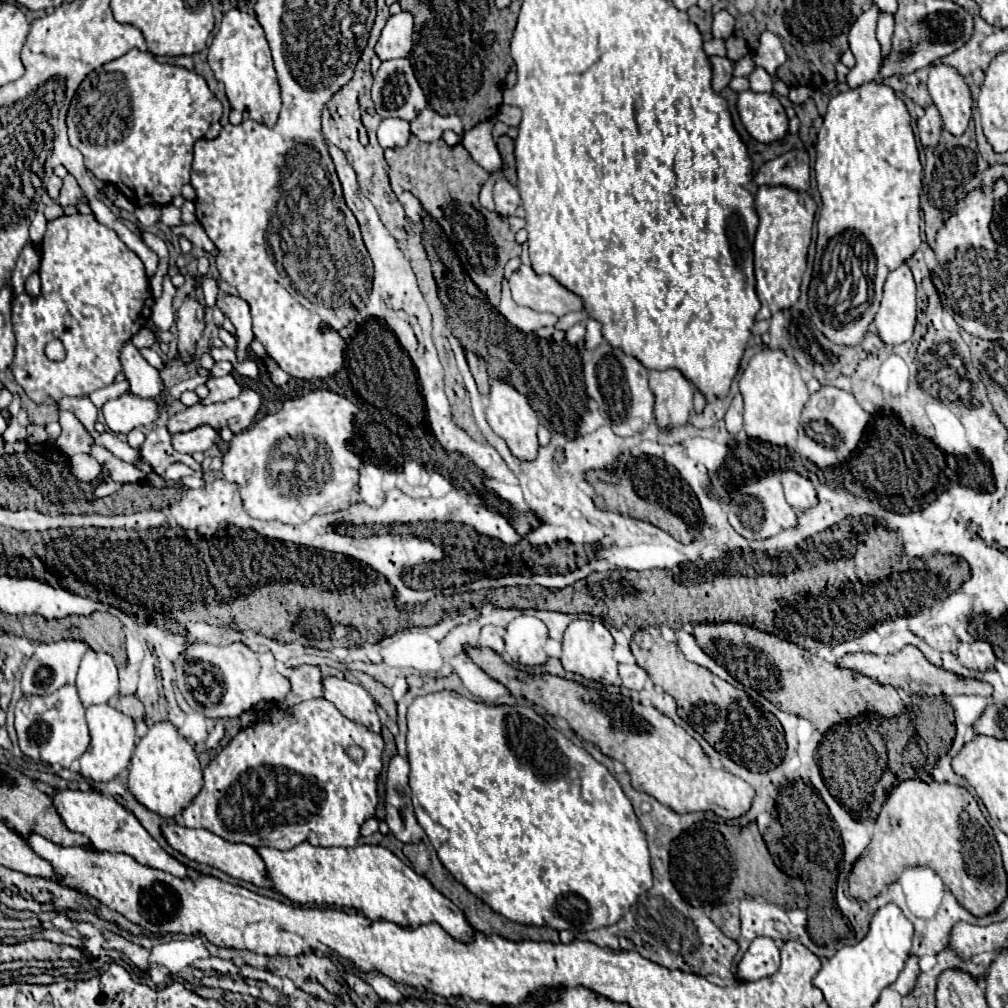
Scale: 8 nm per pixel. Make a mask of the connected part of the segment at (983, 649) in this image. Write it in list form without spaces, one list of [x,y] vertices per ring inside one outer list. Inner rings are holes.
[[[978,639],[958,641],[958,645],[956,645],[956,657],[970,669],[974,669],[974,667],[988,669],[988,667],[992,667],[996,655],[992,657],[990,653],[992,653],[990,645],[986,641],[978,641]],[[980,655],[990,655],[990,657],[980,657]]]

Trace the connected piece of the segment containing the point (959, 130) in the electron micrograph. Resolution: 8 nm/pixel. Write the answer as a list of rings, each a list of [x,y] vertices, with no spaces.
[[[936,63],[928,75],[928,91],[938,107],[944,127],[952,135],[962,135],[972,117],[972,95],[962,75],[956,75],[952,67]]]

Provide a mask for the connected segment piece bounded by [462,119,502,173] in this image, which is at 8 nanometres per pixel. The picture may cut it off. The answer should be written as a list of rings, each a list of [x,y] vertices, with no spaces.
[[[492,119],[482,121],[474,129],[470,129],[462,139],[462,145],[472,155],[472,159],[490,173],[502,165],[500,153],[496,149],[496,141],[492,139],[492,127],[494,127]]]

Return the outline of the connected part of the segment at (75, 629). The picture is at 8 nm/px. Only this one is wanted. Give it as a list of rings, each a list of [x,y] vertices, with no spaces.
[[[96,611],[88,617],[84,615],[70,615],[64,619],[44,619],[42,615],[28,615],[22,619],[22,625],[26,629],[26,637],[32,641],[42,641],[42,643],[52,643],[52,641],[60,641],[60,639],[78,639],[84,641],[89,648],[94,649],[96,652],[106,651],[108,655],[112,655],[116,659],[118,665],[122,665],[122,661],[126,663],[126,651],[124,647],[124,627],[122,623],[110,615],[110,613],[102,613]]]

